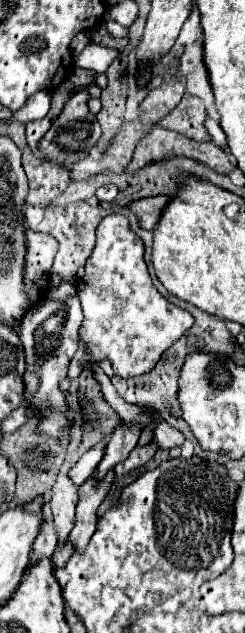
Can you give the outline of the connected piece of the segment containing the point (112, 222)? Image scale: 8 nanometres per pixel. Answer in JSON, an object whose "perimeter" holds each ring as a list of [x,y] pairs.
{"perimeter":[[[121,214],[105,216],[97,226],[97,244],[85,264],[85,276],[77,284],[77,296],[83,306],[83,328],[79,350],[69,366],[73,380],[89,364],[85,348],[95,362],[109,358],[117,376],[133,378],[153,370],[161,354],[193,326],[193,316],[171,304],[153,286],[143,260],[143,242],[129,230],[129,220]]]}

